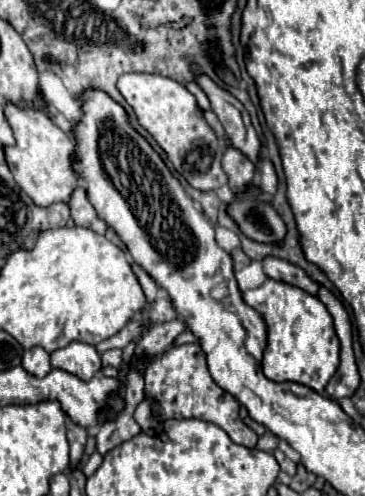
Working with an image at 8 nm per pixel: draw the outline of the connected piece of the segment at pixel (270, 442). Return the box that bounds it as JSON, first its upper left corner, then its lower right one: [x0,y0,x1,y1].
[258,433,278,453]

